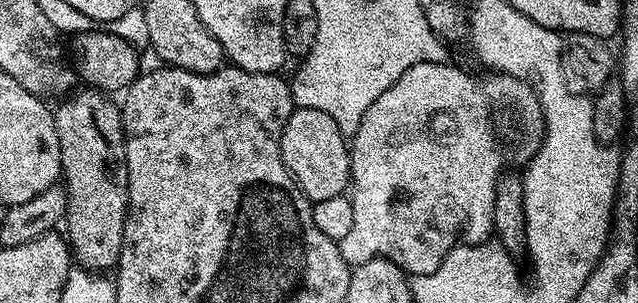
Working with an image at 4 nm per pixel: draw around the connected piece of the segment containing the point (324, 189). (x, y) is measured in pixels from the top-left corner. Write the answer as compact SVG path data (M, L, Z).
M296 107L286 121L280 138L286 169L311 204L338 197L349 190L352 178L350 143L332 117L319 109Z

